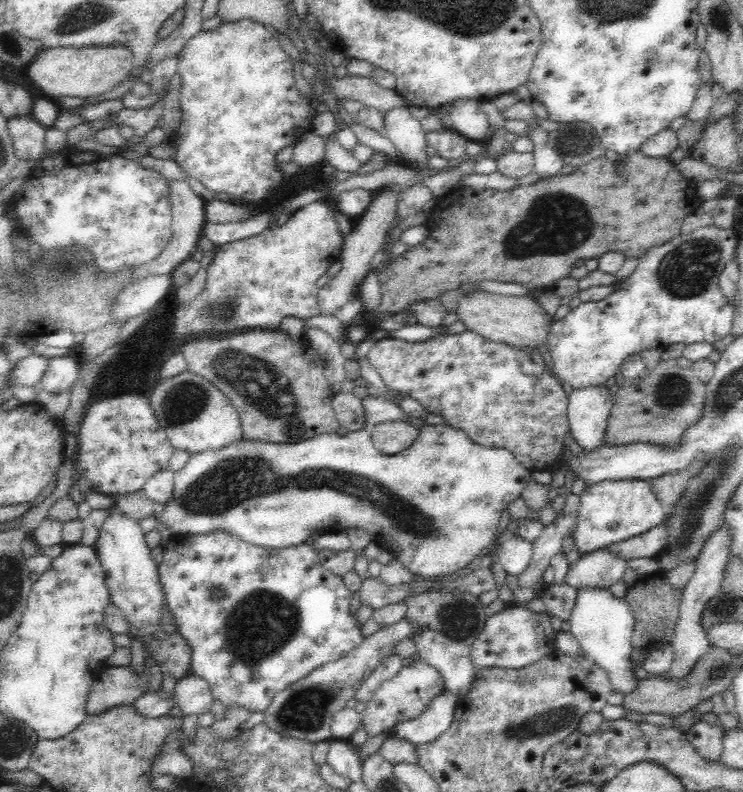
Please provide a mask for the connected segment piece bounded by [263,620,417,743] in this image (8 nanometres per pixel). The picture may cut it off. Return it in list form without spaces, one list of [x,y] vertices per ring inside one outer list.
[[[400,620],[392,626],[381,628],[372,635],[364,638],[363,642],[351,652],[346,652],[339,660],[330,661],[319,668],[312,670],[306,677],[278,692],[272,698],[270,706],[264,711],[263,723],[272,730],[291,736],[292,738],[306,739],[311,743],[331,740],[330,730],[334,713],[352,704],[356,698],[356,690],[366,682],[376,666],[394,654],[398,642],[409,638],[417,628],[406,620]]]

